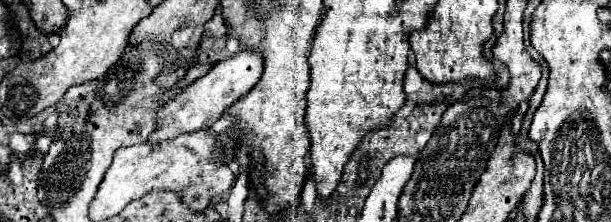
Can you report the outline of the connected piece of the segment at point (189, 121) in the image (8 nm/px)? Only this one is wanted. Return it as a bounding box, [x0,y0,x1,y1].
[149,48,263,142]

